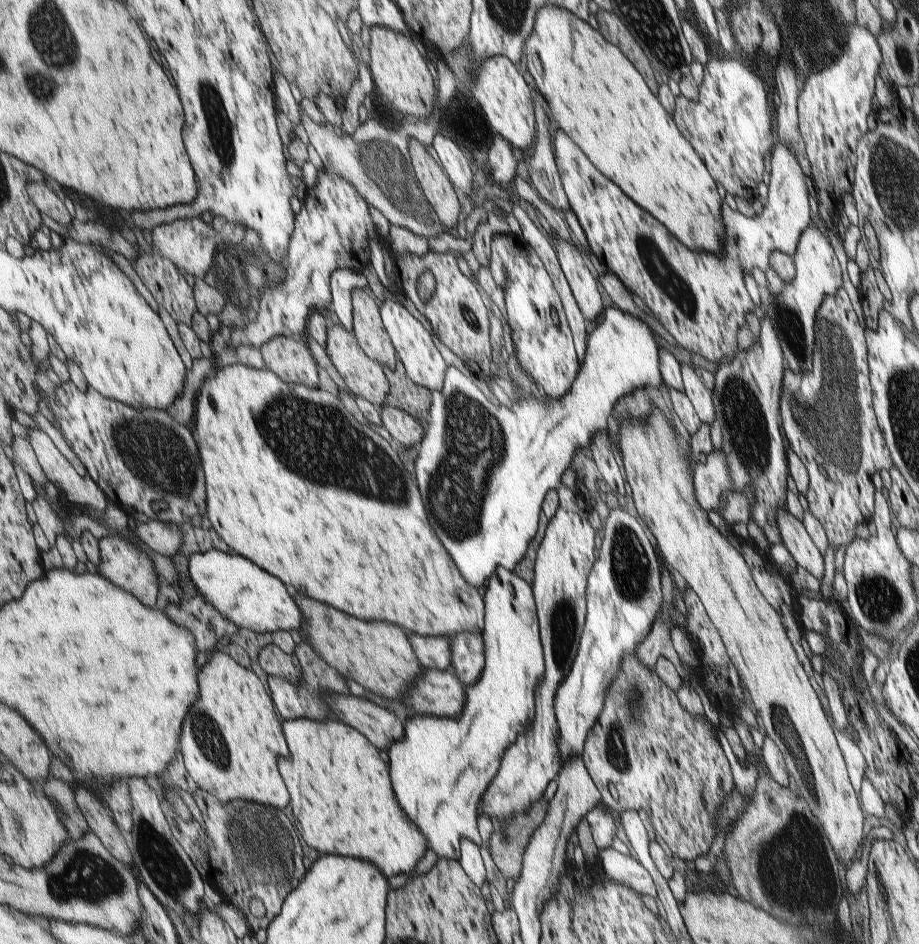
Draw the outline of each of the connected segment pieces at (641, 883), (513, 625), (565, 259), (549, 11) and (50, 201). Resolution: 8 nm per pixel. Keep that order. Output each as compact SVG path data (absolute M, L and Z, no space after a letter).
M613 847L599 850L602 872L610 882L628 886L638 894L655 897L657 890L648 870L630 855L623 855Z
M501 567L489 578L486 587L486 630L484 675L476 685L467 688L468 700L465 702L466 718L458 718L456 724L444 724L444 717L416 715L406 722L405 737L387 751L390 762L394 762L394 786L398 786L398 798L406 806L406 814L426 830L430 838L430 848L439 858L460 860L462 836L472 840L476 846L482 845L482 838L476 828L476 804L498 772L502 752L516 736L530 730L536 716L536 696L534 688L544 678L544 650L540 640L540 624L536 612L536 600L528 583L514 571Z
M537 208L535 210L541 225L551 234L554 244L556 244L556 254L562 272L564 272L564 276L570 285L572 294L578 303L578 308L580 308L585 321L590 327L593 327L601 312L604 312L602 296L598 291L598 283L596 284L594 276L586 267L586 262L584 262L578 248L557 235L545 216Z
M558 6L539 9L535 22L525 42L526 52L536 86L550 108L550 119L581 147L602 174L617 183L624 194L654 215L690 250L722 254L726 240L724 205L716 182L620 47L608 42L595 25Z
M31 182L29 184L30 196L34 199L36 206L44 214L50 216L60 224L69 227L74 222L74 213L69 201L62 200L48 184Z

